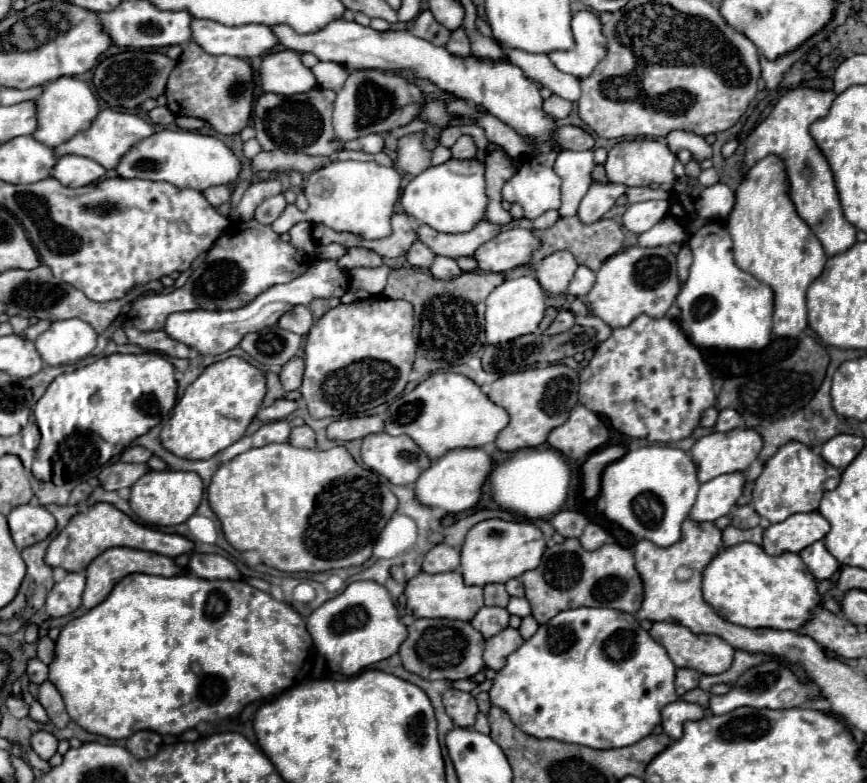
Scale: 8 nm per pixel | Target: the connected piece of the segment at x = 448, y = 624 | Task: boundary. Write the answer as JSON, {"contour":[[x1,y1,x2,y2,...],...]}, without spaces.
{"contour":[[415,619,415,623,409,625,409,637,401,643,399,655,403,659,403,667,423,679,429,679,429,681,451,679,451,681,455,681,455,679,469,679,485,669,483,649,485,649,485,639,471,623,451,621,451,619]]}

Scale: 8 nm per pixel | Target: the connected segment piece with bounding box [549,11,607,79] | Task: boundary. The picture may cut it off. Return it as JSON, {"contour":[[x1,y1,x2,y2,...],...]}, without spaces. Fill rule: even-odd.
{"contour":[[579,11,571,21,575,35,573,51,553,51,549,59,563,73,571,73,579,79,585,79,593,73,599,61,607,57,607,39,601,33,599,17,593,11]]}

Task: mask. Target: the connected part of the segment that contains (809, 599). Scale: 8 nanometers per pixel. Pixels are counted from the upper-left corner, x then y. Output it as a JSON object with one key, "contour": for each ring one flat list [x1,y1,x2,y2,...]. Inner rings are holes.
{"contour":[[741,543,717,553,703,573,703,599,723,619,751,629,771,627,797,631,813,617,813,609,821,605,817,581,809,575,809,569,797,553,773,557,755,543]]}

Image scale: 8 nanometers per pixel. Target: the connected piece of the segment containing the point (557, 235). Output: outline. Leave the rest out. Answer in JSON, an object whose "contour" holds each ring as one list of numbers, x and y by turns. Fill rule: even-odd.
{"contour":[[561,217,553,227,545,229,545,231,535,231,541,237,541,249,533,253,533,259,529,263,529,267,533,267,539,259,543,259,545,255,551,255,555,251,571,251,577,259,577,263,591,267,593,271,597,271,601,267,601,263,615,255,617,251,621,251,623,245,623,231,621,225,615,223,613,219,599,219,591,225,581,223,577,217]]}

